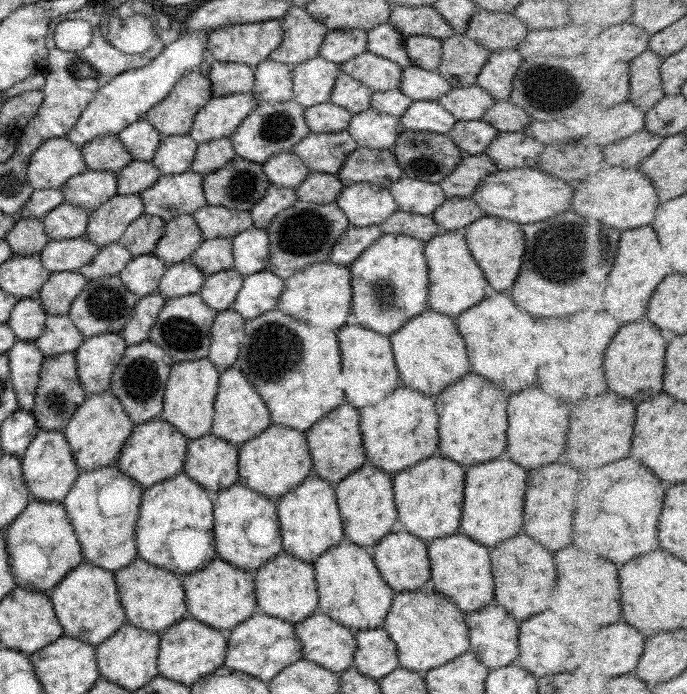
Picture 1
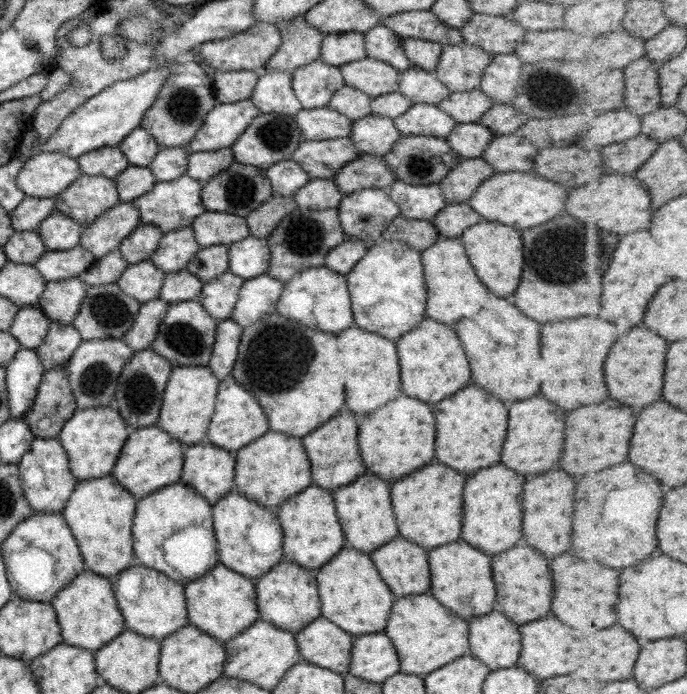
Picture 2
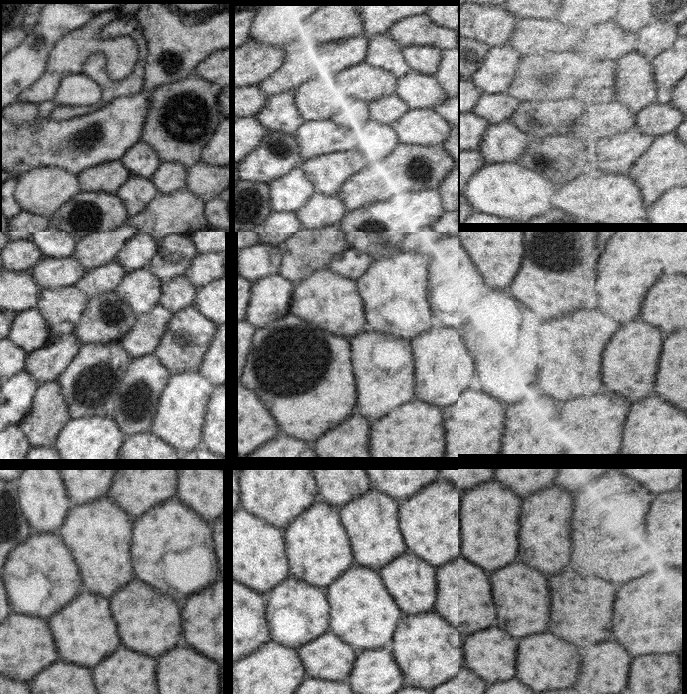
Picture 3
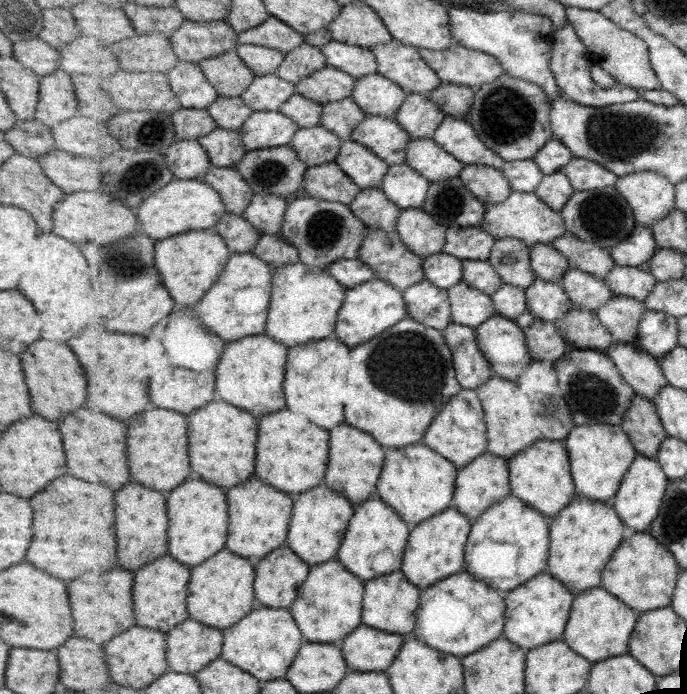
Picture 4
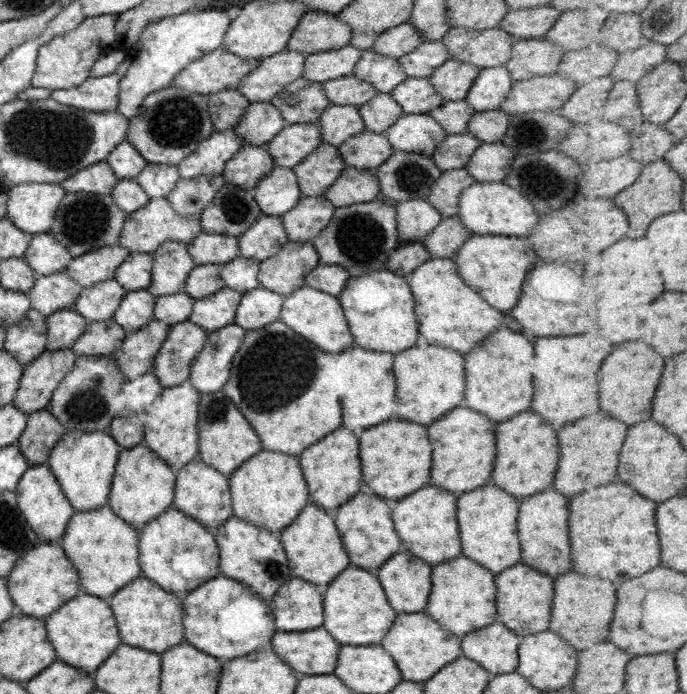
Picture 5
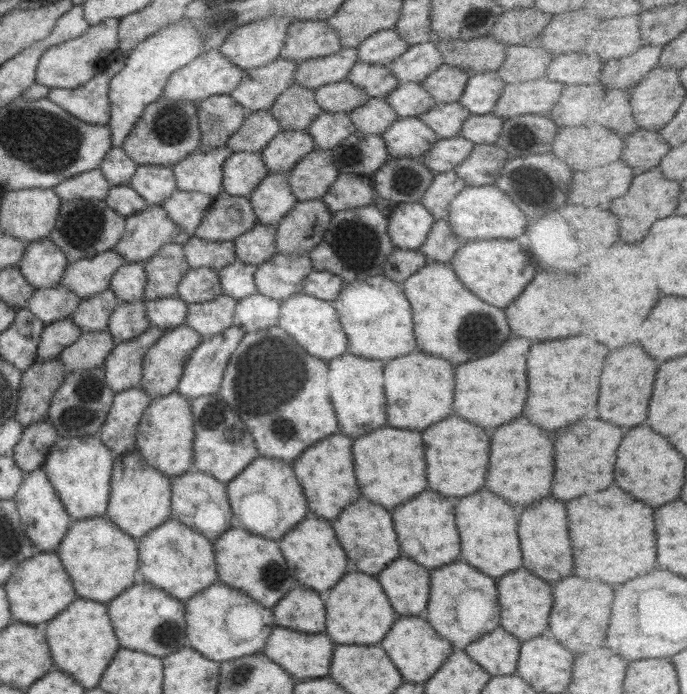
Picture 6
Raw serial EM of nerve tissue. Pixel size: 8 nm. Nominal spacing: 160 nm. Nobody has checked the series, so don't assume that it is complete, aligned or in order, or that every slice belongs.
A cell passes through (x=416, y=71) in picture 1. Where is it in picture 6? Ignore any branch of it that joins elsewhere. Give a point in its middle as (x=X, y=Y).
(x=409, y=100)

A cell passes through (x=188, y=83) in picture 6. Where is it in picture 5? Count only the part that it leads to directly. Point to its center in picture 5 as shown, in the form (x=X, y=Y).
(x=220, y=71)

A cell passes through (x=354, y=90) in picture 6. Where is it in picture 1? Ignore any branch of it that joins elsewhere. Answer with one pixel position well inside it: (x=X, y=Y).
(x=376, y=74)

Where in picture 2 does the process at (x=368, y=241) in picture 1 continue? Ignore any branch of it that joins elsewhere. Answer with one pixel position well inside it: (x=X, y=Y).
(x=341, y=259)

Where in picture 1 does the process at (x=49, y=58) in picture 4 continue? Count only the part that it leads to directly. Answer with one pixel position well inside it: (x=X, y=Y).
(x=667, y=43)

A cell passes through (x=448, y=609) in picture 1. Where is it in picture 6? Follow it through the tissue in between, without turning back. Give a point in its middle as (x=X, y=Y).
(x=412, y=645)

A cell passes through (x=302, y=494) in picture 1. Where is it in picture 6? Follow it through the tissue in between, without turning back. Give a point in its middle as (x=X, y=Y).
(x=316, y=560)

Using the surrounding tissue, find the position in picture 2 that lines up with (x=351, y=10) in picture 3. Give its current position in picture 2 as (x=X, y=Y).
(x=349, y=9)

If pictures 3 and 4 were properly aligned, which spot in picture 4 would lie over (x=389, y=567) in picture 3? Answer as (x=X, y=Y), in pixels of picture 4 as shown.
(x=303, y=557)

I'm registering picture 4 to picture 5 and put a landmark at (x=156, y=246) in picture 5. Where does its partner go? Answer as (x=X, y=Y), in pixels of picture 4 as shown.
(x=530, y=246)

